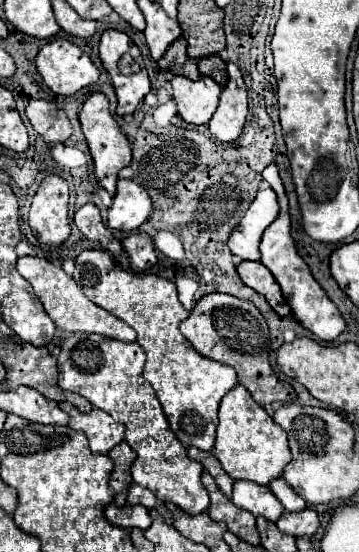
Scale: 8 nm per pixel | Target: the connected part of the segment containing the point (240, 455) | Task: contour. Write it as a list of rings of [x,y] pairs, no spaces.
[[[237,384],[233,390],[225,394],[219,406],[219,424],[217,424],[217,442],[213,448],[215,458],[221,462],[223,470],[233,480],[251,480],[255,484],[267,486],[277,480],[291,460],[291,452],[287,446],[287,434],[283,428],[259,406],[249,392]]]

